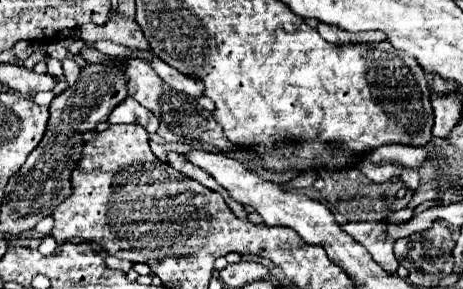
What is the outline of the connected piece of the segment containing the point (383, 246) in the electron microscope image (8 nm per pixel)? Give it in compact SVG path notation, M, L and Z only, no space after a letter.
M424 210L410 218L404 224L382 224L382 222L348 222L346 232L358 243L362 244L370 253L373 260L386 272L396 272L398 260L392 252L392 246L398 238L410 236L412 232L422 232L432 226L430 210Z

